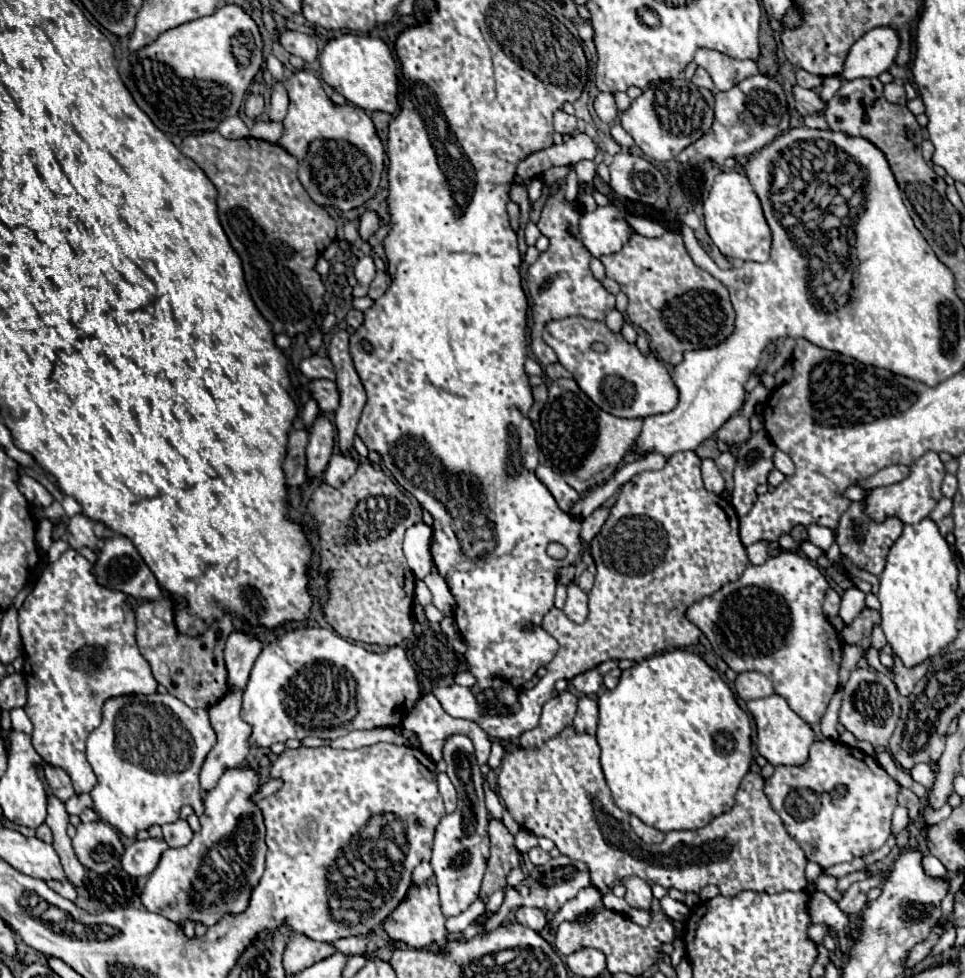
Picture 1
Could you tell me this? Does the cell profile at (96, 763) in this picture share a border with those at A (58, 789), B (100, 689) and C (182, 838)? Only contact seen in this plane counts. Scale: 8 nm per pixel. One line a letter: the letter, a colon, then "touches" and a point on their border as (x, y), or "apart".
A: apart
B: touches (99, 725)
C: touches (170, 822)

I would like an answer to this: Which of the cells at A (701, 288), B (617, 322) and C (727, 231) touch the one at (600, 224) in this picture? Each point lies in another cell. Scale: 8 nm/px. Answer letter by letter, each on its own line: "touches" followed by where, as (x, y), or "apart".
A: touches (620, 248)
B: apart
C: apart

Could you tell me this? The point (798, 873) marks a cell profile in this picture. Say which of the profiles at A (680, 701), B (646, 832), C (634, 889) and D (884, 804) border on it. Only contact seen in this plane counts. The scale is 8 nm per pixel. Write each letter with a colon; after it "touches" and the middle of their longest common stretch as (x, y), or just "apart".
A: touches (606, 780)
B: touches (640, 837)
C: touches (638, 877)
D: touches (782, 822)

